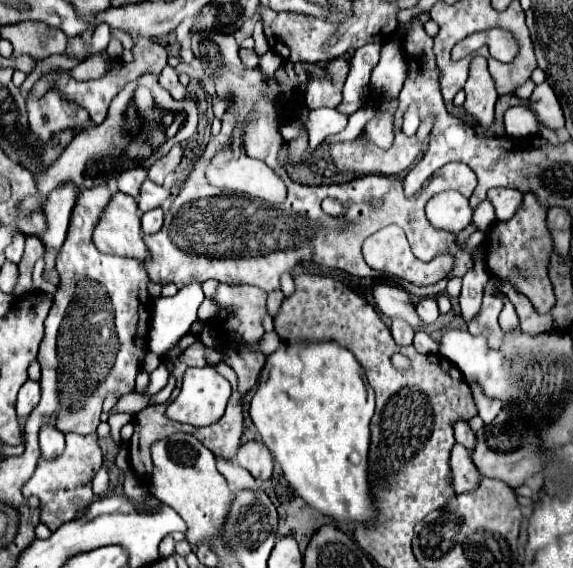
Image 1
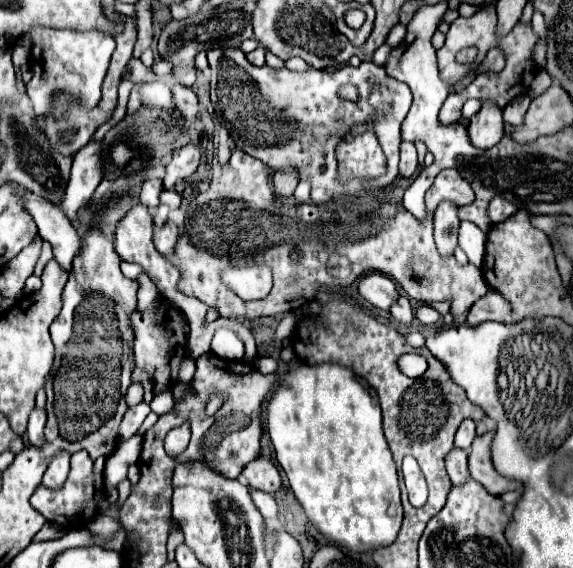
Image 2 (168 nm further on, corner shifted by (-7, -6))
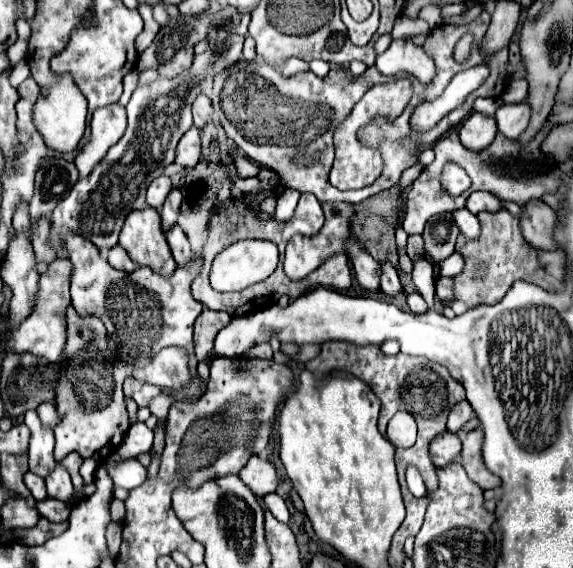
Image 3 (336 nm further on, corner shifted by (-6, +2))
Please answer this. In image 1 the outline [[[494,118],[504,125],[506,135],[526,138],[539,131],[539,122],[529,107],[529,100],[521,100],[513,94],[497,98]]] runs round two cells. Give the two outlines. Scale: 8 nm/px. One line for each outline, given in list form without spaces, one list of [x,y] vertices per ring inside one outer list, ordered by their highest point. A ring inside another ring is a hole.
[[[505,94],[504,96],[500,96],[497,98],[496,105],[494,107],[494,118],[496,121],[504,124],[504,116],[505,112],[508,110],[509,107],[518,106],[519,104],[523,104],[524,106],[529,107],[529,100],[521,100],[513,94]]]
[[[523,104],[508,108],[503,125],[506,135],[513,138],[526,138],[536,134],[540,127],[533,111]]]

